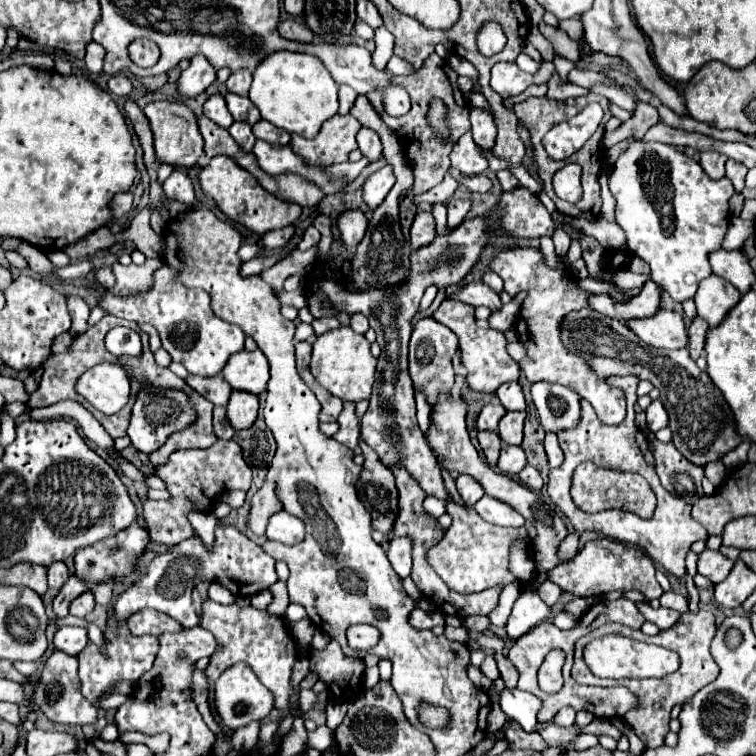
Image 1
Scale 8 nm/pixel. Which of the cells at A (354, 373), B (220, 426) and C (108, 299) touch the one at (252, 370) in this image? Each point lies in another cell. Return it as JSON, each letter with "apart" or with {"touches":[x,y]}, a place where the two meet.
{"A":"apart","B":"apart","C":{"touches":[229,359]}}

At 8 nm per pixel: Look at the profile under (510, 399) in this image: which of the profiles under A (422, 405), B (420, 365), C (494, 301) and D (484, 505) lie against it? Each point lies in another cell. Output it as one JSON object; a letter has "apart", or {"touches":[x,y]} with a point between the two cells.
{"A":"apart","B":"apart","C":"apart","D":"apart"}

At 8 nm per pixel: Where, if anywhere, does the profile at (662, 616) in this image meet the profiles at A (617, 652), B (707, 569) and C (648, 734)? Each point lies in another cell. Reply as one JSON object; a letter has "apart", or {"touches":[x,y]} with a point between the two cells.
{"A":"apart","B":"apart","C":{"touches":[672,624]}}

